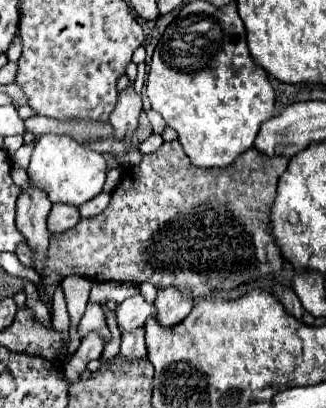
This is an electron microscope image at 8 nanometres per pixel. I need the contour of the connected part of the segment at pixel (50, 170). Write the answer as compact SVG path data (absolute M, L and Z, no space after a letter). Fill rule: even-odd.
M43 134L37 140L31 154L31 164L27 168L29 182L35 188L43 190L53 204L71 204L71 206L81 206L83 202L101 194L105 184L105 172L107 162L103 154L85 148L83 144L75 142L69 136L51 136L51 134Z

